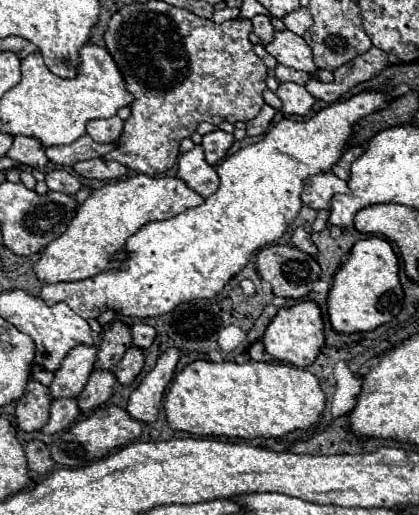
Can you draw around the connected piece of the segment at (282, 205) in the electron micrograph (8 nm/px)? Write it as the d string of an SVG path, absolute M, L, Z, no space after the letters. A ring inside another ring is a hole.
M360 92L350 100L334 102L322 108L312 118L278 122L260 142L234 152L216 168L220 186L210 198L204 200L204 204L200 204L198 208L190 208L170 220L146 224L126 240L124 260L118 262L118 266L104 270L102 274L96 274L88 280L44 284L40 298L48 306L66 302L78 316L88 320L96 318L96 312L102 314L104 310L114 310L130 318L150 318L166 314L182 302L216 296L226 286L226 282L248 264L250 256L256 250L276 242L286 232L288 224L298 216L302 208L300 194L306 178L320 172L328 172L340 160L342 148L352 134L352 126L364 116L382 110L388 102L390 96L382 92Z

